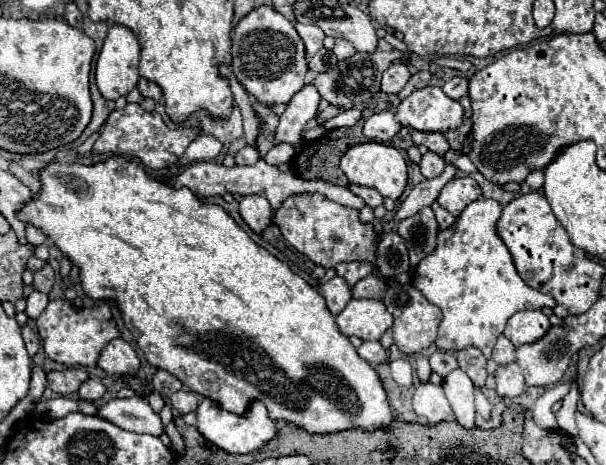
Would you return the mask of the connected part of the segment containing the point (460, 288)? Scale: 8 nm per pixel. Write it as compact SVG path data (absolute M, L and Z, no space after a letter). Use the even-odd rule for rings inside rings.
M494 199L472 201L460 213L456 223L452 225L450 239L442 241L442 243L436 243L436 249L428 257L424 257L418 263L418 267L414 269L414 273L416 273L416 281L412 277L414 287L418 287L420 293L442 311L442 321L440 321L440 327L438 327L438 339L436 339L438 349L458 351L458 349L464 349L464 347L478 347L490 359L496 337L504 331L506 321L512 317L512 313L524 309L552 309L556 305L556 301L550 295L528 287L520 279L520 275L514 267L512 255L510 255L508 247L504 245L504 241L500 239L500 235L496 231L496 223L498 223L500 215L502 215L502 205L498 201L494 201ZM492 281L496 281L496 297L492 297L492 303L490 303Z

